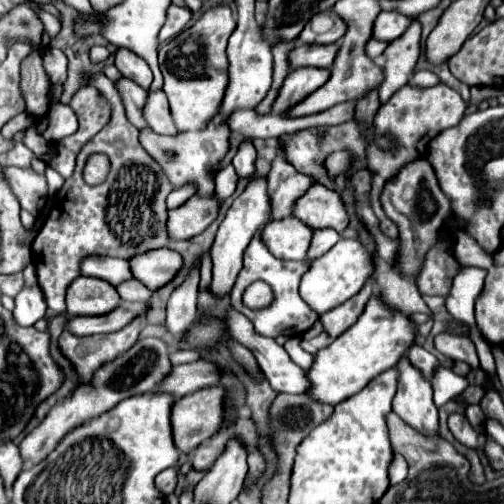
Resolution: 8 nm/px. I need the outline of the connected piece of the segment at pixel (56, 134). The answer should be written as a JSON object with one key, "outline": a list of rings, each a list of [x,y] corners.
{"outline":[[[56,100],[50,106],[50,122],[48,122],[48,128],[42,132],[42,136],[54,144],[54,142],[74,134],[76,130],[78,130],[78,118],[76,118],[74,110],[68,104],[62,104]]]}

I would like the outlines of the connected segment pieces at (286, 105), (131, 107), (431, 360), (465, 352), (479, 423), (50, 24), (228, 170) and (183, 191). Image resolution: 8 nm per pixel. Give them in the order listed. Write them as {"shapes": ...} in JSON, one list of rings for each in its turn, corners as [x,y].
{"shapes":[[[[324,68],[292,70],[280,86],[280,92],[272,104],[272,114],[278,114],[278,116],[286,114],[290,108],[300,104],[306,96],[310,96],[316,88],[324,86],[328,78],[330,78],[330,70],[324,70]]],[[[120,78],[114,82],[122,102],[124,102],[124,108],[126,108],[126,116],[128,120],[140,128],[140,126],[146,126],[144,118],[142,118],[142,106],[144,106],[144,98],[146,98],[146,90],[140,88],[136,82],[128,80],[128,78]]],[[[412,344],[412,346],[410,346],[410,350],[408,350],[408,358],[410,358],[410,362],[412,362],[416,368],[422,370],[422,374],[424,374],[426,378],[432,376],[434,366],[438,364],[436,356],[430,354],[430,352],[426,352],[426,350],[424,350],[422,346],[418,346],[418,344]]],[[[440,332],[434,338],[434,346],[438,352],[442,352],[446,358],[450,360],[462,360],[466,364],[470,364],[472,368],[478,368],[478,360],[476,360],[476,348],[474,342],[468,336],[458,336],[458,334],[450,334],[450,332]]],[[[479,405],[467,406],[465,416],[475,430],[481,430],[484,427],[485,416]]],[[[40,10],[40,12],[38,12],[38,16],[40,16],[40,20],[44,22],[44,28],[46,28],[46,34],[50,36],[50,40],[58,38],[58,34],[60,34],[60,20],[58,20],[58,18],[54,18],[52,14],[44,12],[44,10]]],[[[232,164],[224,166],[224,168],[220,170],[220,174],[216,174],[216,190],[214,190],[216,200],[222,202],[222,200],[226,200],[228,196],[232,196],[234,190],[236,190],[236,184],[238,184],[238,174],[236,174],[234,166],[232,166]]],[[[184,186],[184,188],[180,188],[180,190],[174,190],[174,192],[170,192],[168,198],[166,198],[166,206],[168,206],[168,208],[180,206],[180,204],[184,204],[190,196],[192,196],[192,186]]]]}

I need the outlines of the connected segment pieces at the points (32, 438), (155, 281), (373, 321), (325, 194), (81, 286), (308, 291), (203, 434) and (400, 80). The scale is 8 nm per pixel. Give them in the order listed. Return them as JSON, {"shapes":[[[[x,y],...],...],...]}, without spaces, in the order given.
{"shapes":[[[[158,338],[138,340],[136,346],[132,346],[132,350],[128,350],[128,354],[122,354],[120,358],[116,358],[116,362],[102,366],[102,370],[94,374],[94,380],[90,386],[78,388],[64,402],[58,402],[46,414],[46,418],[30,434],[24,436],[24,440],[18,446],[24,466],[28,468],[28,466],[40,464],[56,448],[56,444],[64,438],[64,434],[68,430],[94,420],[102,412],[116,406],[120,400],[126,400],[130,396],[138,396],[144,392],[152,392],[156,388],[156,382],[160,382],[160,378],[164,378],[164,374],[168,374],[168,370],[172,370],[172,364],[168,360],[168,346]]],[[[156,248],[142,254],[134,254],[132,258],[128,258],[128,264],[132,276],[138,278],[150,290],[154,290],[176,276],[182,266],[182,258],[174,250]]],[[[376,290],[358,322],[344,334],[340,334],[330,346],[318,350],[318,354],[314,356],[314,364],[306,370],[306,378],[310,380],[310,388],[306,390],[306,394],[314,402],[330,406],[336,406],[342,400],[358,394],[374,376],[396,366],[400,356],[404,356],[408,346],[414,342],[414,334],[416,330],[410,318],[382,306]]],[[[312,182],[306,194],[296,200],[292,216],[300,218],[310,228],[334,228],[342,232],[348,226],[348,212],[340,196],[320,182]]],[[[80,276],[66,292],[66,312],[68,314],[104,314],[114,310],[120,302],[116,288],[100,278]]],[[[340,238],[324,256],[308,260],[308,270],[300,280],[300,296],[316,314],[324,314],[352,298],[364,286],[370,274],[372,254],[356,238]]],[[[210,386],[172,404],[172,436],[180,452],[190,454],[218,430],[222,422],[222,398],[224,388]]],[[[412,18],[408,30],[392,40],[384,50],[384,82],[380,86],[380,102],[384,104],[398,88],[408,84],[408,78],[414,74],[416,60],[420,56],[420,34],[422,24],[418,18]]]]}

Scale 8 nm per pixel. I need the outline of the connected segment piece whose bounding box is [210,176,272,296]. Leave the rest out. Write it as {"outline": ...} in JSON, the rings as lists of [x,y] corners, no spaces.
{"outline":[[[254,176],[248,182],[248,186],[244,188],[244,192],[234,200],[230,210],[226,212],[226,218],[222,220],[218,234],[216,234],[216,240],[212,244],[214,268],[212,268],[210,288],[212,288],[214,294],[224,296],[224,294],[230,292],[230,288],[232,288],[232,284],[234,284],[240,268],[242,268],[242,256],[244,256],[246,246],[250,244],[252,236],[262,226],[266,226],[270,220],[272,220],[272,202],[270,202],[270,196],[268,196],[268,180],[266,180],[266,176]]]}

